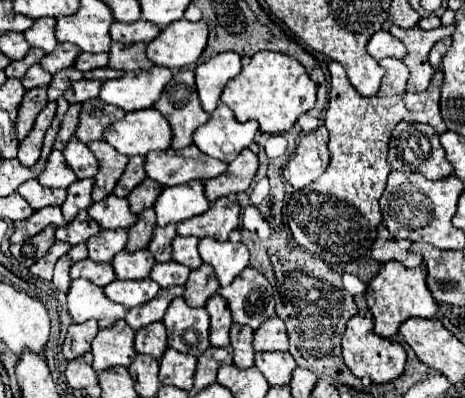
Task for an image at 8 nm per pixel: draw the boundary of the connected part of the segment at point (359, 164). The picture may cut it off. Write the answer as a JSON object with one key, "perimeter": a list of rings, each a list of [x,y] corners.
{"perimeter":[[[390,57],[380,61],[380,65],[386,69],[386,73],[384,73],[382,87],[380,87],[378,95],[362,97],[352,87],[344,67],[338,61],[328,63],[328,69],[330,69],[330,101],[328,101],[328,111],[326,111],[324,125],[340,125],[340,127],[326,127],[330,131],[330,141],[328,141],[330,163],[328,163],[326,171],[322,173],[322,177],[318,177],[318,181],[312,181],[310,185],[302,187],[300,191],[294,191],[290,201],[288,201],[288,207],[286,207],[288,229],[290,229],[292,237],[302,245],[314,245],[314,241],[318,241],[318,245],[324,245],[324,241],[326,241],[326,247],[328,247],[328,243],[330,243],[330,249],[334,249],[334,255],[338,253],[338,259],[342,261],[342,265],[368,255],[370,249],[372,249],[372,243],[376,241],[376,229],[382,223],[382,213],[380,213],[380,207],[378,207],[378,199],[380,199],[380,195],[386,187],[388,173],[390,173],[390,165],[386,163],[390,133],[396,127],[396,123],[400,123],[408,115],[406,107],[404,107],[404,101],[402,101],[402,97],[406,93],[406,81],[408,81],[408,75],[410,75],[406,65],[402,65],[400,59],[390,59]]]}

